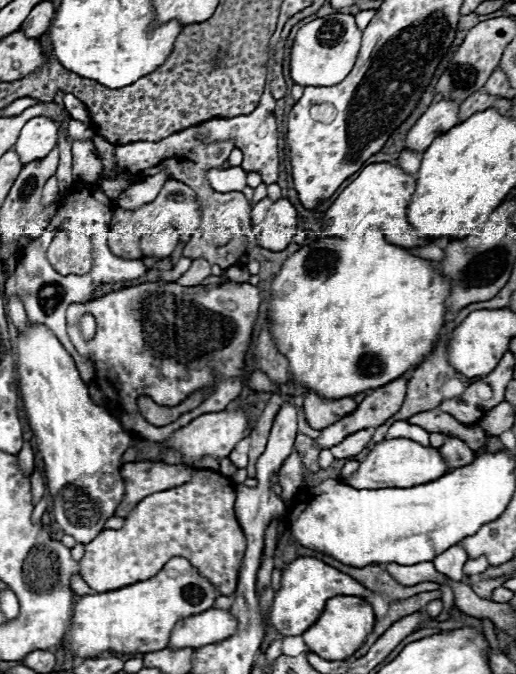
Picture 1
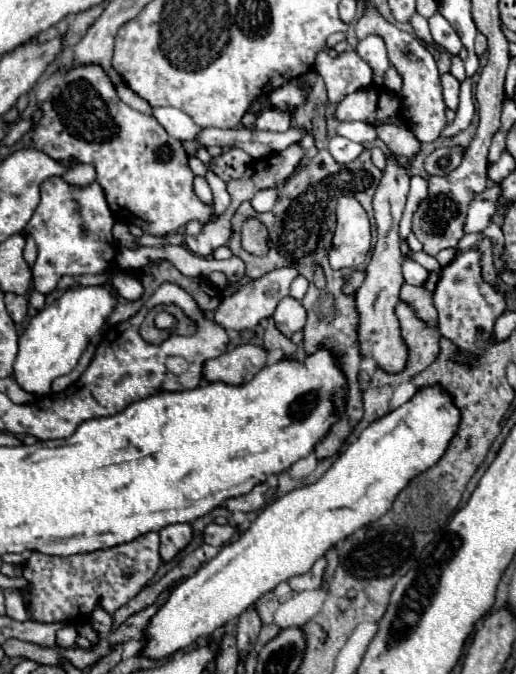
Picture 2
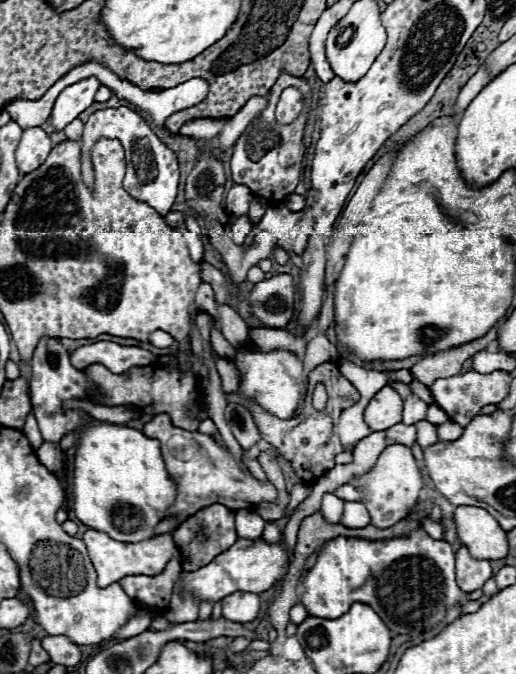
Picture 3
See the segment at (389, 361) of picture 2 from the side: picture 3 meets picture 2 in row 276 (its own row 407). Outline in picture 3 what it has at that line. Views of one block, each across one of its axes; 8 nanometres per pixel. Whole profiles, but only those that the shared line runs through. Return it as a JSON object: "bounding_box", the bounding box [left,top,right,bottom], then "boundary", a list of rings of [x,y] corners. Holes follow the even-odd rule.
{"bounding_box":[364,386,402,430],"boundary":[[[390,386],[382,388],[366,406],[364,422],[370,430],[388,430],[402,420],[402,398]]]}

